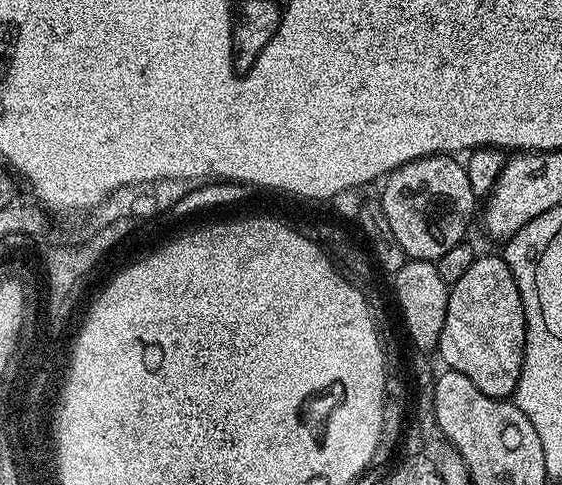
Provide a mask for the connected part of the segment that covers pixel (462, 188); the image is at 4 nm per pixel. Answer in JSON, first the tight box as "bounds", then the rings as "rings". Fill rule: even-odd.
{"bounds":[381,153,477,262],"rings":[[[445,153],[422,157],[388,173],[382,185],[381,200],[385,219],[389,219],[389,227],[393,230],[393,236],[397,238],[397,243],[401,243],[408,258],[436,262],[441,255],[445,255],[445,251],[457,247],[457,243],[461,243],[468,236],[467,228],[471,225],[471,216],[474,213],[476,216],[477,213],[477,198],[473,187],[469,187],[467,166],[462,160]]]}

